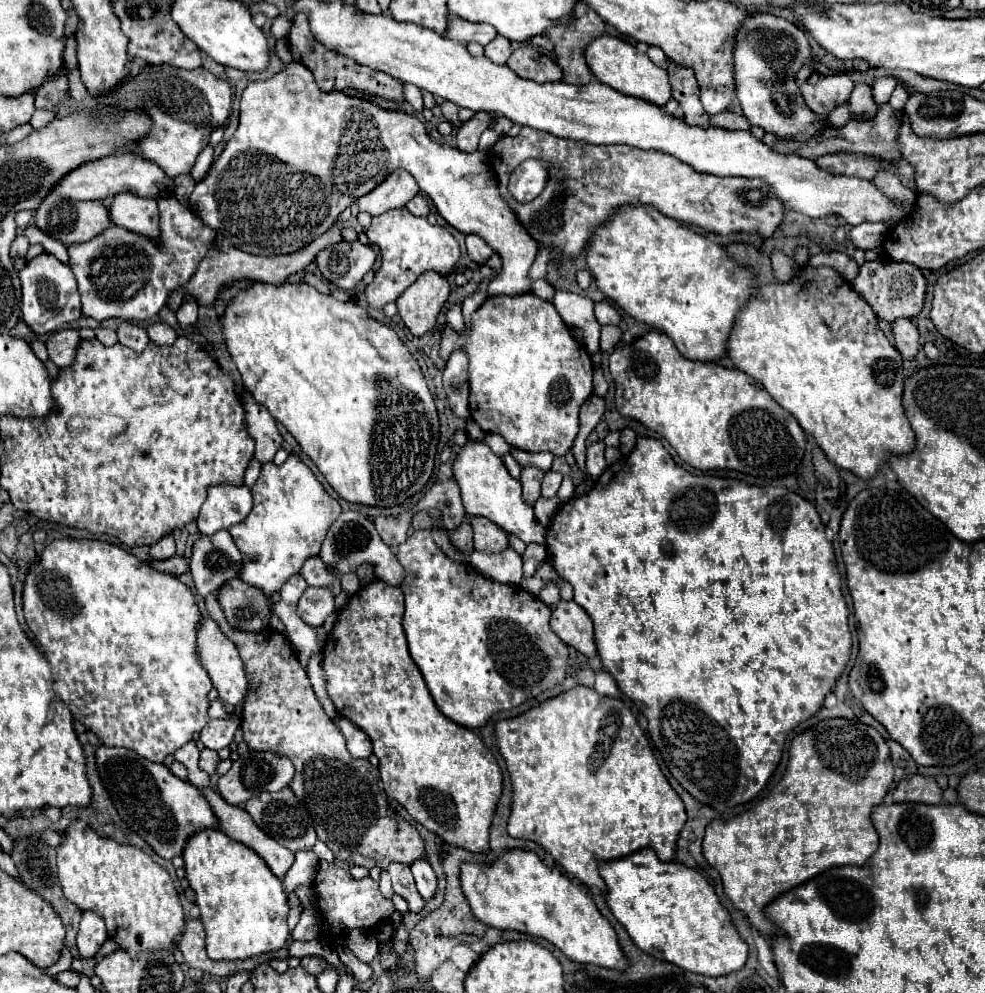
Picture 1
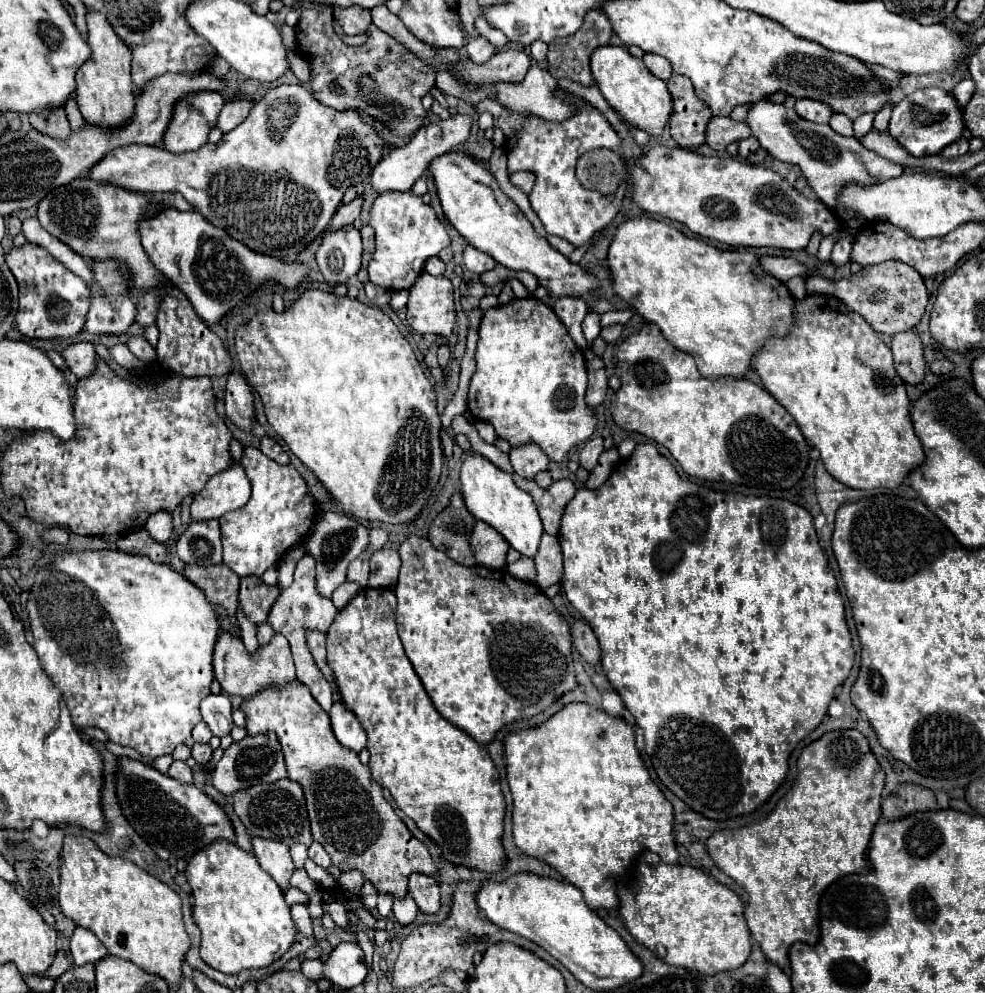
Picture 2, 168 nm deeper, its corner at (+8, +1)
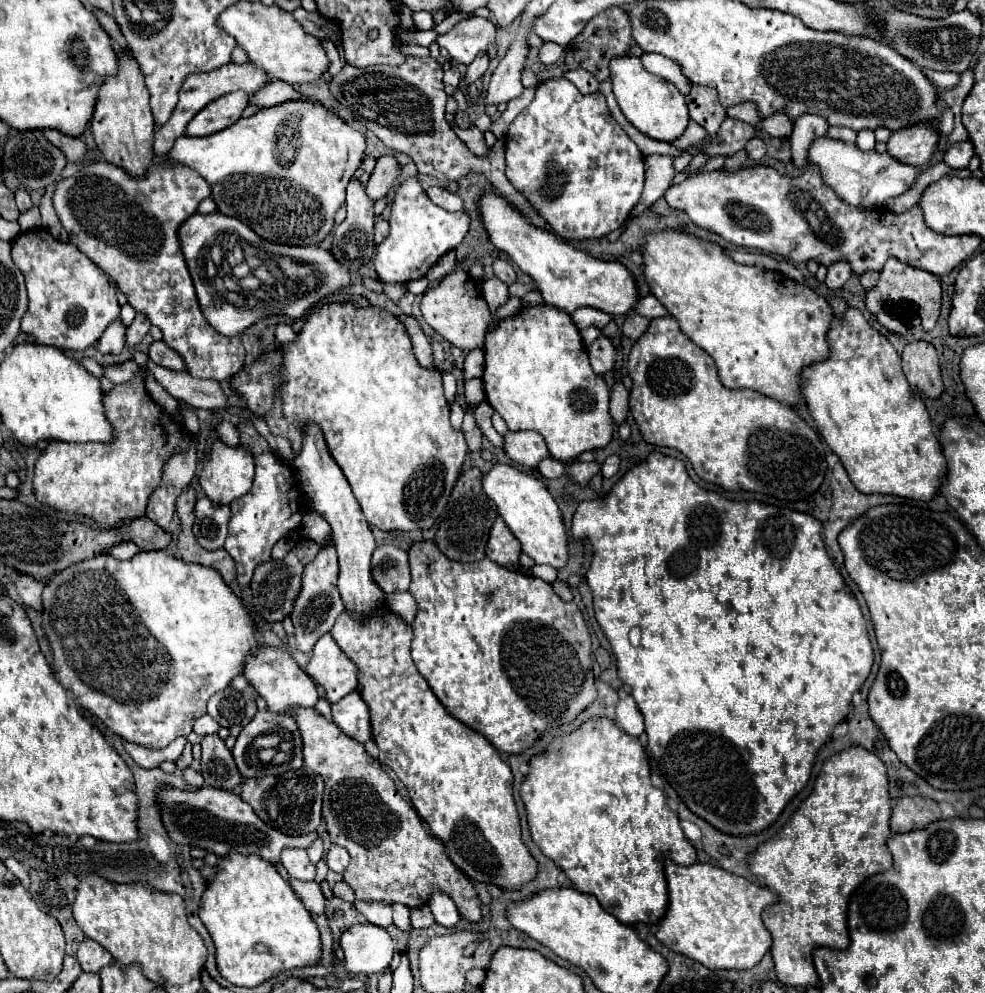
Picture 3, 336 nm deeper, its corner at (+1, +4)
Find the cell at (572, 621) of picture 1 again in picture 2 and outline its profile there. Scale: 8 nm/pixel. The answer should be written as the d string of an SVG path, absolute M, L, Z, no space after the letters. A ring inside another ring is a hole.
M569 621L571 629L573 629L573 643L575 649L581 653L581 657L589 663L589 665L597 665L601 661L601 649L597 643L597 637L593 635L593 629L583 623L583 621Z

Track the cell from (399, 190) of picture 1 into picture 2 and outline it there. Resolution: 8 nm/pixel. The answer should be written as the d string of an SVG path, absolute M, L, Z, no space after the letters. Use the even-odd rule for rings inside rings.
M455 115L449 117L447 121L439 121L439 123L429 123L425 127L421 127L415 137L399 149L393 149L385 159L381 159L381 163L373 169L371 175L371 183L373 189L377 189L379 193L383 191L409 191L413 187L413 183L427 171L427 167L431 165L431 159L447 153L449 149L453 149L455 145L467 141L469 133L471 133L471 115Z

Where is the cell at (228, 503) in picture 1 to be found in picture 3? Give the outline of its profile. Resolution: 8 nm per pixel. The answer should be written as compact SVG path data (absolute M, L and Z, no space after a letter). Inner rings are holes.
M216 442L210 450L210 458L200 472L202 492L216 504L224 506L244 496L252 488L254 460L246 448L230 448L224 442Z

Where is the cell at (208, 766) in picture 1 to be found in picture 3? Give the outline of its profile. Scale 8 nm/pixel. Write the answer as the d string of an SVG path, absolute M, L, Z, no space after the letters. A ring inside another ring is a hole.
M218 734L204 736L202 740L202 776L208 786L234 790L240 786L242 778L232 760L232 752L224 746L224 740Z

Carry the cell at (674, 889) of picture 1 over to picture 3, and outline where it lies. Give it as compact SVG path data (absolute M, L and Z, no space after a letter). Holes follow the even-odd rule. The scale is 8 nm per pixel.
M666 860L664 872L668 882L668 908L656 924L656 938L666 948L698 960L706 968L720 970L744 970L762 960L770 950L772 938L760 920L760 912L778 900L774 892L718 866L700 862L678 866Z

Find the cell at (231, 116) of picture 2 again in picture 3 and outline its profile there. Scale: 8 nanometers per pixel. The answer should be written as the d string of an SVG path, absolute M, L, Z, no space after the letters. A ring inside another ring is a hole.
M270 80L262 92L254 92L250 96L250 104L254 106L276 106L288 100L298 100L300 96L294 92L294 88L280 80Z

